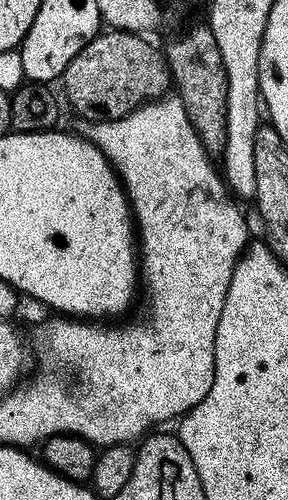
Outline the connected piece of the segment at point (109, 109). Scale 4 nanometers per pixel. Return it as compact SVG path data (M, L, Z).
M104 30L92 37L66 66L62 77L64 96L84 122L117 120L135 108L159 100L170 88L165 53L135 32Z

